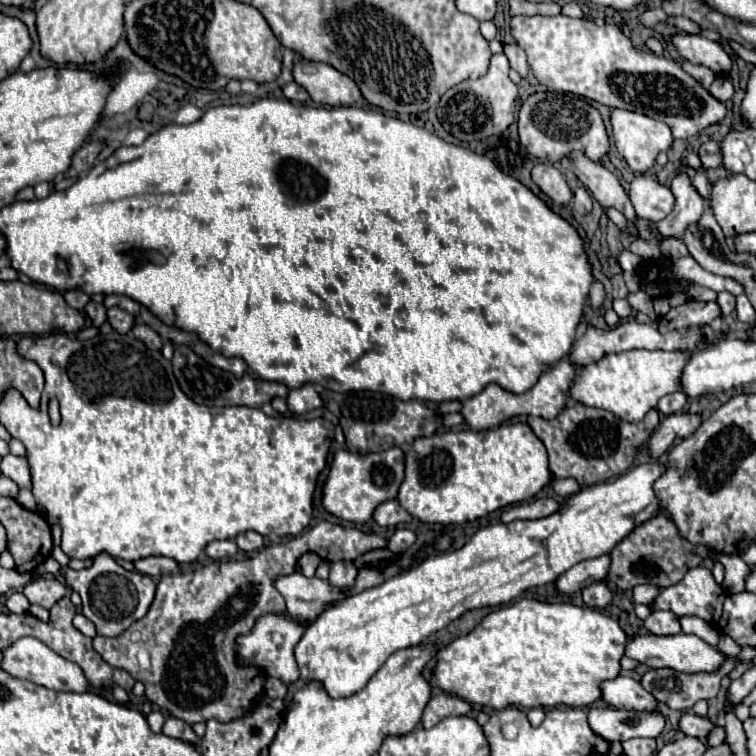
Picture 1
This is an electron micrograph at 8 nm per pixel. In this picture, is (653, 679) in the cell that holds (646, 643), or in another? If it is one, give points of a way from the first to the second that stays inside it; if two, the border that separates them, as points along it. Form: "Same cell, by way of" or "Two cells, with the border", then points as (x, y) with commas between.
Two cells, with the border (650, 669), (658, 669), (664, 667), (671, 668), (672, 670), (678, 670), (678, 672), (685, 672), (686, 674), (695, 674), (698, 672), (711, 673)

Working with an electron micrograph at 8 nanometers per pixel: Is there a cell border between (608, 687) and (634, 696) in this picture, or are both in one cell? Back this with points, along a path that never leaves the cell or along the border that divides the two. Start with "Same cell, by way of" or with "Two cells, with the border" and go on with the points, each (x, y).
Same cell, by way of (621, 690)

